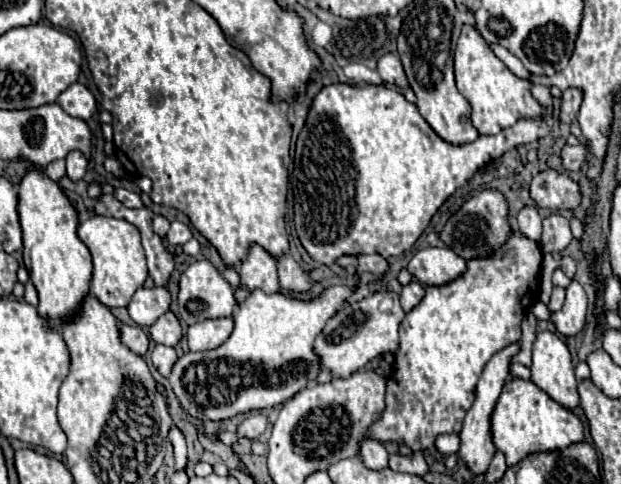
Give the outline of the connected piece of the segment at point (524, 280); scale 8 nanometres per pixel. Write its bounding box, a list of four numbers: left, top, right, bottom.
[370,231,542,457]

